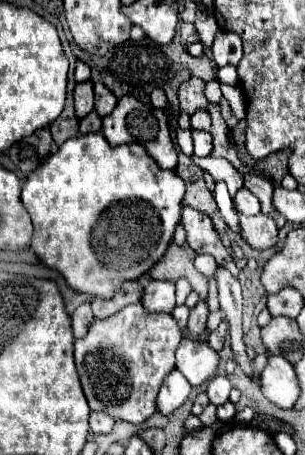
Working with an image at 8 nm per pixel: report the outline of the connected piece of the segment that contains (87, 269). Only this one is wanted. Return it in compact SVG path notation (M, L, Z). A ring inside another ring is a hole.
M98 131L98 133L88 133L88 135L78 135L72 137L68 141L64 141L24 183L22 187L22 203L28 211L28 215L32 217L32 225L34 225L34 237L32 237L32 249L34 253L50 267L62 273L62 277L68 281L68 285L74 291L80 293L88 293L94 297L106 297L110 299L112 293L118 291L118 287L124 281L130 279L140 279L144 273L148 273L148 269L154 267L154 263L160 261L160 257L166 253L168 245L172 243L172 235L176 225L180 223L180 213L182 213L182 197L184 197L184 181L174 173L174 171L164 171L158 167L158 163L140 147L140 145L120 145L120 147L112 147L106 137Z

